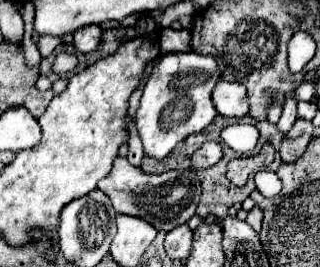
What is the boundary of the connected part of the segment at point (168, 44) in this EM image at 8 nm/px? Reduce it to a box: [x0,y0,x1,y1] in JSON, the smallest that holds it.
[159,27,191,53]

